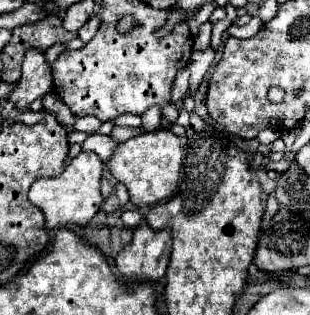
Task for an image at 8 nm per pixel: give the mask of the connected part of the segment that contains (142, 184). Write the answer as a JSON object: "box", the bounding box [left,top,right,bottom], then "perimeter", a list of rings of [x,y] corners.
{"box":[107,129,183,207],"perimeter":[[[157,129],[153,133],[141,133],[127,139],[125,143],[119,143],[113,155],[109,157],[107,167],[111,175],[127,187],[131,203],[143,207],[173,197],[179,183],[181,163],[183,163],[183,149],[179,137],[175,137],[169,129]]]}

